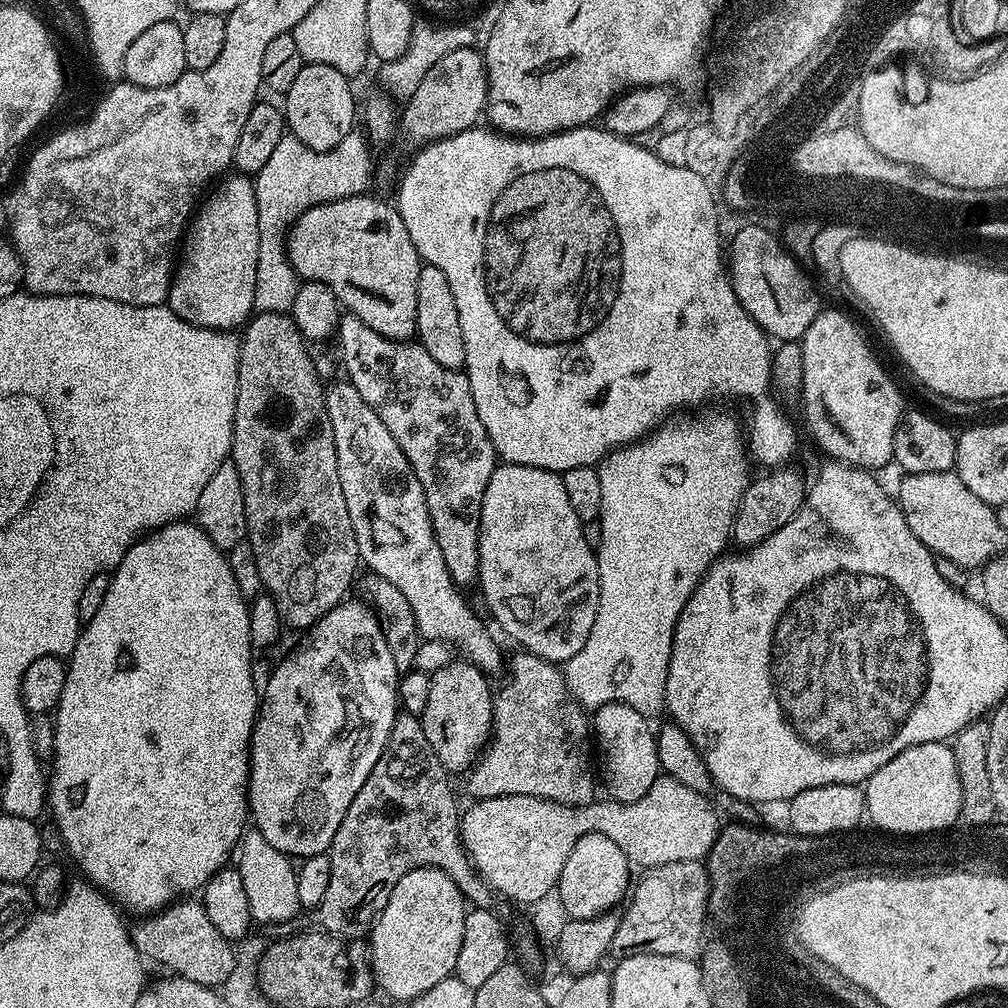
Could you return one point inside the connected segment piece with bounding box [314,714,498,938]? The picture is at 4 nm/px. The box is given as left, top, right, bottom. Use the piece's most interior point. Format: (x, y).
(405, 817)

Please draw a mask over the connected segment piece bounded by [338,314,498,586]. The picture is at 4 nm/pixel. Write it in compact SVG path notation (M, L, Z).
M351 314L341 315L338 325L338 337L339 336L340 356L344 359L343 375L355 386L358 390L358 394L362 394L362 398L366 398L366 406L370 406L370 410L374 410L374 414L378 414L378 418L382 418L386 430L390 430L390 434L394 434L394 442L398 442L398 446L402 450L402 454L406 454L406 458L410 462L410 466L414 470L418 482L422 482L422 494L426 494L426 506L430 514L434 538L442 550L442 558L446 558L446 570L450 570L452 580L455 584L461 586L467 586L467 584L475 585L480 575L478 538L480 537L482 494L486 494L486 482L490 482L490 474L494 474L498 463L498 457L496 454L496 447L490 442L490 434L486 434L486 426L482 426L482 418L478 418L478 406L474 406L474 394L470 390L467 371L458 368L438 366L438 362L434 362L434 358L430 358L430 354L426 354L426 350L419 342L391 340L390 338L386 338L382 334L378 334L378 330L370 330L370 326L366 326L366 322L362 322L362 318Z

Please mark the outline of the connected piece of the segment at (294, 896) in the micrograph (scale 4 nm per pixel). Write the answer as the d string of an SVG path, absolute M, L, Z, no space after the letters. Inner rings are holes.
M255 830L245 831L240 837L238 856L240 852L240 877L242 887L246 890L246 898L250 901L250 914L257 925L281 924L287 920L296 920L302 909L298 902L298 882L293 861L283 852L274 850L266 838Z

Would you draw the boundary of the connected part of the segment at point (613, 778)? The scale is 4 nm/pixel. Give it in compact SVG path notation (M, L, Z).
M604 704L595 709L590 724L594 729L599 759L600 756L604 759L602 784L608 787L607 795L619 804L638 802L638 798L645 796L655 782L654 770L660 770L655 735L649 732L648 736L649 721L638 714L638 710L625 704Z

